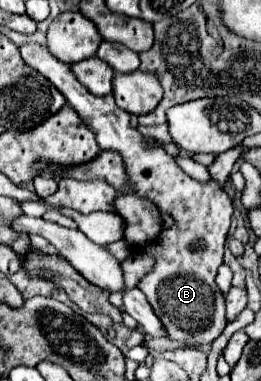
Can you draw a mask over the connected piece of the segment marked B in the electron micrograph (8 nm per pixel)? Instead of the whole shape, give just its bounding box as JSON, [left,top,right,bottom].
[19,42,233,348]

